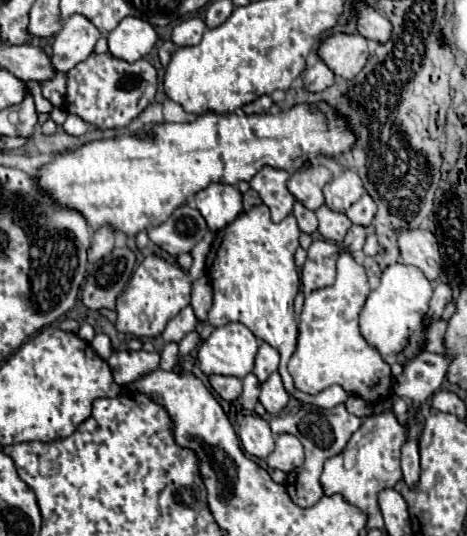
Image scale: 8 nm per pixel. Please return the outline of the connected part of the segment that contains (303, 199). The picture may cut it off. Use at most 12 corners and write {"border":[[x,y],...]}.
{"border":[[305,164],[287,188],[305,208],[325,204],[323,186],[333,174],[323,164]]}

